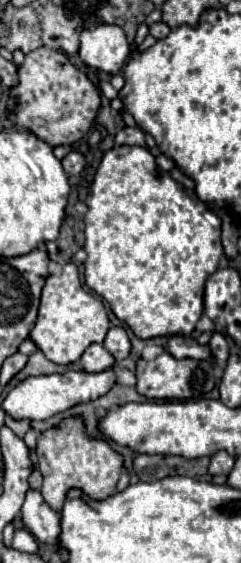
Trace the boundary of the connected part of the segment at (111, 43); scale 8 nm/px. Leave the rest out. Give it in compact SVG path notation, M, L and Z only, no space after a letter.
M100 25L80 35L80 59L92 69L118 75L130 57L130 45L118 25Z

